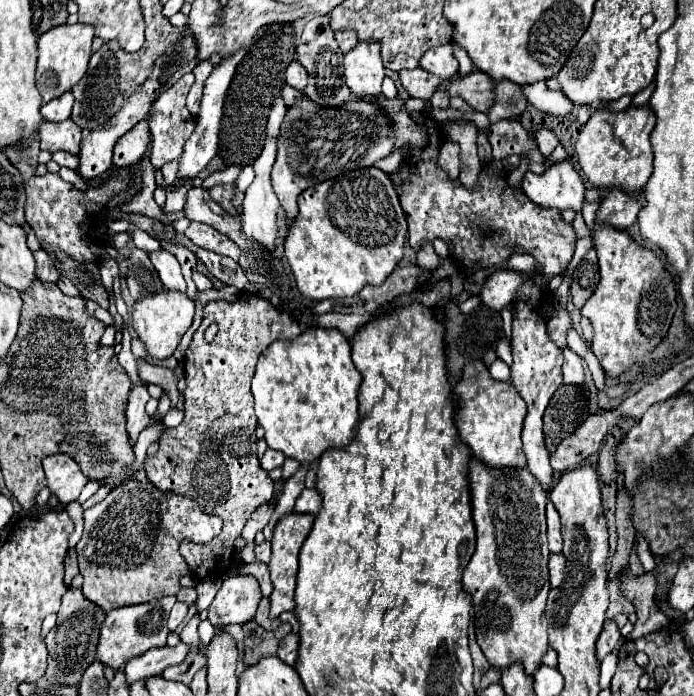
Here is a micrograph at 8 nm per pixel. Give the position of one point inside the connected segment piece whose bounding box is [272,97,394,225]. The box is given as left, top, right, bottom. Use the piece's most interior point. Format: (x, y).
(313, 146)

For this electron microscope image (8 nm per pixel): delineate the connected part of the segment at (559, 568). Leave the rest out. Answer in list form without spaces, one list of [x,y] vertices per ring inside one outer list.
[[[552,553],[550,555],[550,561],[548,561],[548,569],[550,569],[550,583],[552,587],[558,587],[564,579],[564,565],[566,565],[566,559],[562,553]]]

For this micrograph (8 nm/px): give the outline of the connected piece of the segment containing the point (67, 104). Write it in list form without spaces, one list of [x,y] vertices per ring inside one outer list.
[[[66,91],[64,95],[56,97],[54,101],[48,101],[42,105],[42,117],[46,121],[66,121],[70,119],[70,111],[72,111],[72,103],[74,103],[74,97],[70,91]]]

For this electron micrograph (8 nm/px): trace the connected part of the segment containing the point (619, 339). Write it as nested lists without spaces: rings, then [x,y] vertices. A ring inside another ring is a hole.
[[[594,221],[592,239],[598,253],[600,281],[580,313],[588,317],[594,327],[594,339],[590,345],[592,353],[604,371],[616,379],[624,369],[642,359],[666,337],[676,311],[676,287],[658,255],[636,243],[626,231]],[[644,295],[646,309],[640,305]]]

